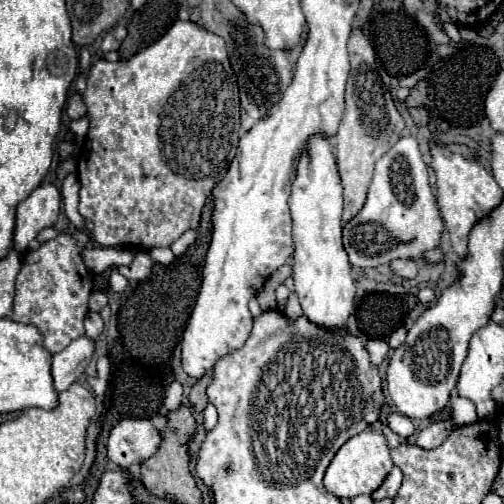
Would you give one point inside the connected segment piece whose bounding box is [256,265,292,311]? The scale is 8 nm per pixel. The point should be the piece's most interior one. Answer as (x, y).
(266, 298)

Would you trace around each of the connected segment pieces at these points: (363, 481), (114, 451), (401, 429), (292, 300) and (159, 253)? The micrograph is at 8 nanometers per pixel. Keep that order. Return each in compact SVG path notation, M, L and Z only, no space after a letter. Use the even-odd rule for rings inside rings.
M366 429L358 435L354 435L352 439L348 439L340 451L334 455L332 463L328 465L326 469L326 475L324 475L324 487L336 495L336 497L356 497L356 495L370 495L374 493L382 481L386 479L386 475L390 473L390 469L394 467L392 459L390 459L390 447L388 447L388 441L386 437L380 433L380 431L372 431L372 429Z
M120 419L108 435L108 457L121 468L128 469L134 477L140 477L140 463L156 453L160 445L158 429L150 419Z
M392 413L392 415L388 417L388 427L390 427L394 433L402 435L402 437L410 437L410 435L416 433L412 421L410 421L408 417L400 415L400 413Z
M290 293L288 295L288 299L286 299L286 303L284 303L284 313L288 315L288 319L296 319L296 317L300 317L300 313L302 313L302 309L300 309L300 303L298 303L298 297L294 295L294 293Z
M152 247L152 249L140 249L140 251L144 251L150 259L154 259L156 263L162 263L162 265L168 265L174 261L174 253L168 247Z

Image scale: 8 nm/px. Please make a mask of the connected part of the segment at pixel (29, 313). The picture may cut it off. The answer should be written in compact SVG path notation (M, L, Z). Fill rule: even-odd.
M78 229L76 233L60 233L56 239L50 239L42 243L36 251L26 251L22 267L16 277L16 295L14 295L14 307L10 319L16 323L26 323L34 325L40 329L44 341L42 347L50 353L56 355L62 349L66 349L76 337L84 335L84 317L88 315L88 297L92 293L92 275L84 265L82 259L82 249L88 243L88 235L84 229Z

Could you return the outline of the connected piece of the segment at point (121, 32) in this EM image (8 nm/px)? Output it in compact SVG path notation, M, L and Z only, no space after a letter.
M124 25L112 27L112 29L106 33L106 37L102 39L102 51L104 51L104 53L108 53L108 51L118 51L120 45L122 45L122 41L124 41L124 37L126 37L126 27L124 27Z

